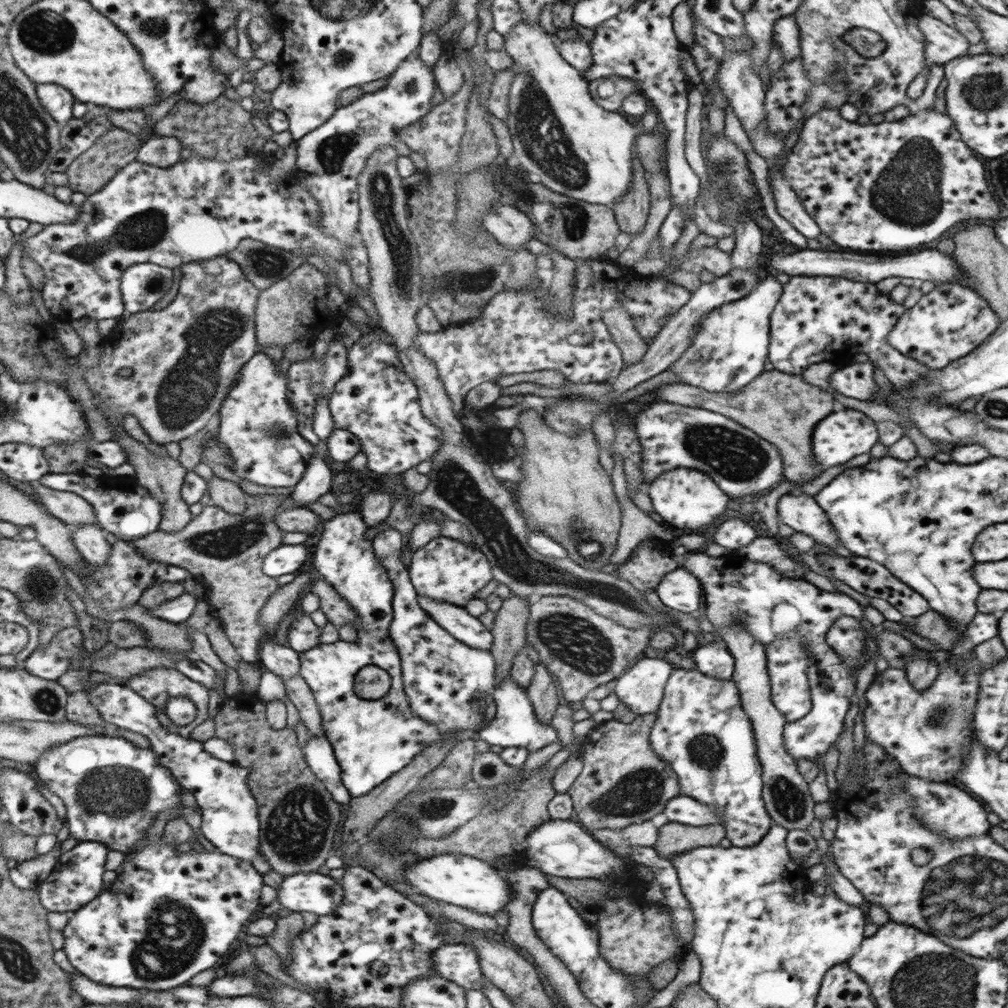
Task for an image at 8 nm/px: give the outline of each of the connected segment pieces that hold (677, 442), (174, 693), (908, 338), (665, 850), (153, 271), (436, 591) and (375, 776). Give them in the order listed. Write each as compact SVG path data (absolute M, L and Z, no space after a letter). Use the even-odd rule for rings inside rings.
M654 400L636 416L636 434L642 449L644 488L668 470L690 468L707 474L729 497L741 498L775 487L783 479L782 456L770 442L726 415Z
M150 668L149 670L143 672L143 674L132 676L129 680L127 680L127 684L124 686L132 690L134 693L140 694L146 703L152 704L152 706L155 707L155 718L164 729L178 736L182 736L182 738L190 739L190 732L192 732L192 730L194 730L197 726L200 726L209 718L208 703L211 690L209 690L207 687L204 687L203 685L198 684L198 682L193 682L182 672L179 672L173 668ZM170 697L190 698L190 700L196 704L196 719L185 726L175 726L163 714L163 707L166 705L166 702L170 699Z
M942 283L922 299L910 310L906 310L896 322L888 337L888 343L898 352L908 358L922 362L930 369L941 369L950 362L970 354L978 345L986 340L999 326L1000 318L992 310L990 304L970 287L958 283Z
M668 822L659 828L658 840L653 848L660 858L670 861L676 854L700 846L718 846L726 833L720 823L686 825L680 822Z
M150 262L124 269L119 288L124 309L132 314L148 311L172 288L174 281L171 268Z
M440 535L412 553L409 578L419 596L436 602L448 602L464 608L466 602L476 599L476 594L493 579L489 560L478 548L460 540Z
M360 509L341 513L323 522L317 536L317 549L311 563L316 573L330 583L338 594L342 595L342 599L350 603L354 613L358 613L360 617L360 630L357 631L358 642L339 641L334 644L322 644L299 654L300 677L313 690L314 698L321 711L324 733L332 745L333 753L341 768L343 786L353 798L371 792L392 774L396 774L404 766L410 764L414 757L426 748L426 745L442 737L442 733L435 728L434 724L425 722L422 718L416 718L409 706L408 697L403 688L401 659L392 640L388 640L390 623L393 619L394 583L386 572L386 567L374 553L372 539L368 540L364 535L368 529ZM370 665L386 670L391 679L388 694L376 701L365 701L357 695L355 689L356 674L364 666Z

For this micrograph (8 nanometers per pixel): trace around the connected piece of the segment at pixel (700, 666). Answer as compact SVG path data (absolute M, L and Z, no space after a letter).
M707 643L706 646L698 647L692 652L692 660L696 669L704 675L721 680L730 680L735 670L734 658L718 644Z

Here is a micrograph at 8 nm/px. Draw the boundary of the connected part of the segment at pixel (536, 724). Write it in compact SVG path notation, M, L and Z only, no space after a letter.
M504 680L493 693L496 703L496 716L488 726L478 731L480 739L490 745L506 747L524 747L529 752L536 751L543 746L559 740L556 730L551 725L540 723L533 712L532 704L527 696L526 689L519 688L512 680Z

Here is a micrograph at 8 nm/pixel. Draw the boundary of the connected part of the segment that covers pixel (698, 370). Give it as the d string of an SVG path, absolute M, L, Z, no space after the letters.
M764 271L760 282L751 292L732 303L722 304L702 317L690 348L670 365L680 383L690 384L711 393L734 393L742 390L760 374L768 362L770 316L781 298L783 285L777 276Z

